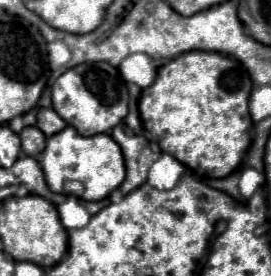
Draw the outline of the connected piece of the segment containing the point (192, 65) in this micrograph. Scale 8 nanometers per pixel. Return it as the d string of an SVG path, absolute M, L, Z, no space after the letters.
M189 51L179 55L159 67L153 85L143 89L139 101L139 115L143 121L145 137L159 147L159 151L173 155L185 167L189 167L197 177L221 179L237 171L243 155L251 143L253 119L247 109L247 99L253 83L237 59L211 51Z

